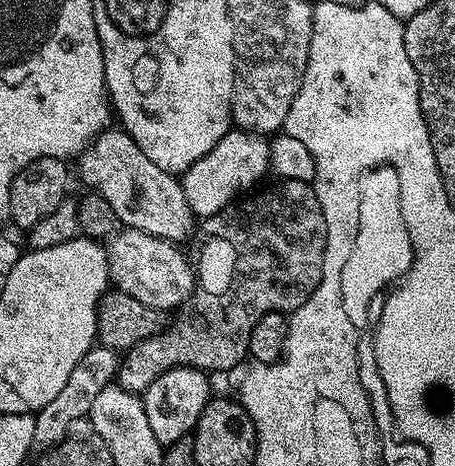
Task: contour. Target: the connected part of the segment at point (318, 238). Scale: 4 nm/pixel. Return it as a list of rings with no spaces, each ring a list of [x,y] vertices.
[[[281,180],[276,184],[280,185],[272,185],[269,189],[262,190],[261,193],[253,192],[251,195],[248,195],[253,195],[253,197],[245,196],[243,199],[237,199],[229,203],[226,208],[218,210],[212,217],[205,217],[199,222],[198,237],[200,233],[200,254],[197,255],[196,261],[194,257],[195,289],[190,298],[192,317],[178,318],[173,325],[171,322],[163,333],[159,333],[156,337],[151,337],[150,339],[142,339],[142,343],[138,343],[135,347],[127,350],[123,354],[118,374],[118,384],[126,391],[143,395],[150,387],[150,383],[154,383],[154,379],[158,375],[162,375],[171,369],[177,369],[179,365],[189,364],[196,369],[211,371],[213,374],[216,372],[218,375],[223,374],[225,370],[234,367],[235,364],[238,364],[238,362],[248,357],[250,331],[254,327],[254,323],[258,323],[258,319],[262,315],[266,315],[267,313],[290,315],[295,309],[302,307],[302,303],[306,303],[306,299],[310,299],[310,295],[318,287],[318,283],[324,274],[324,252],[326,251],[326,219],[324,218],[324,212],[318,203],[318,195],[316,194],[315,188],[309,182]]]

